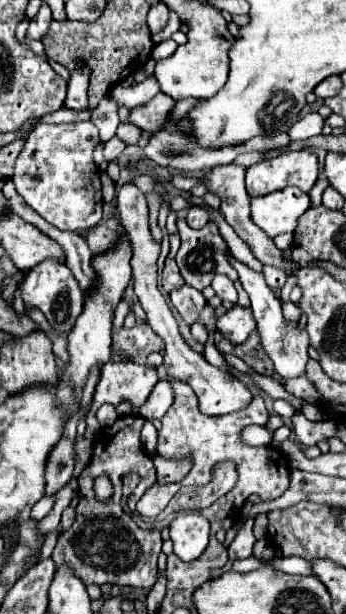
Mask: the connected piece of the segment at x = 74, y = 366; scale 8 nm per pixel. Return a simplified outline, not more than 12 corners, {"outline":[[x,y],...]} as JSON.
{"outline":[[130,242],[94,258],[98,288],[68,334],[60,384],[78,398],[94,364],[110,362],[112,318],[132,278]]}

